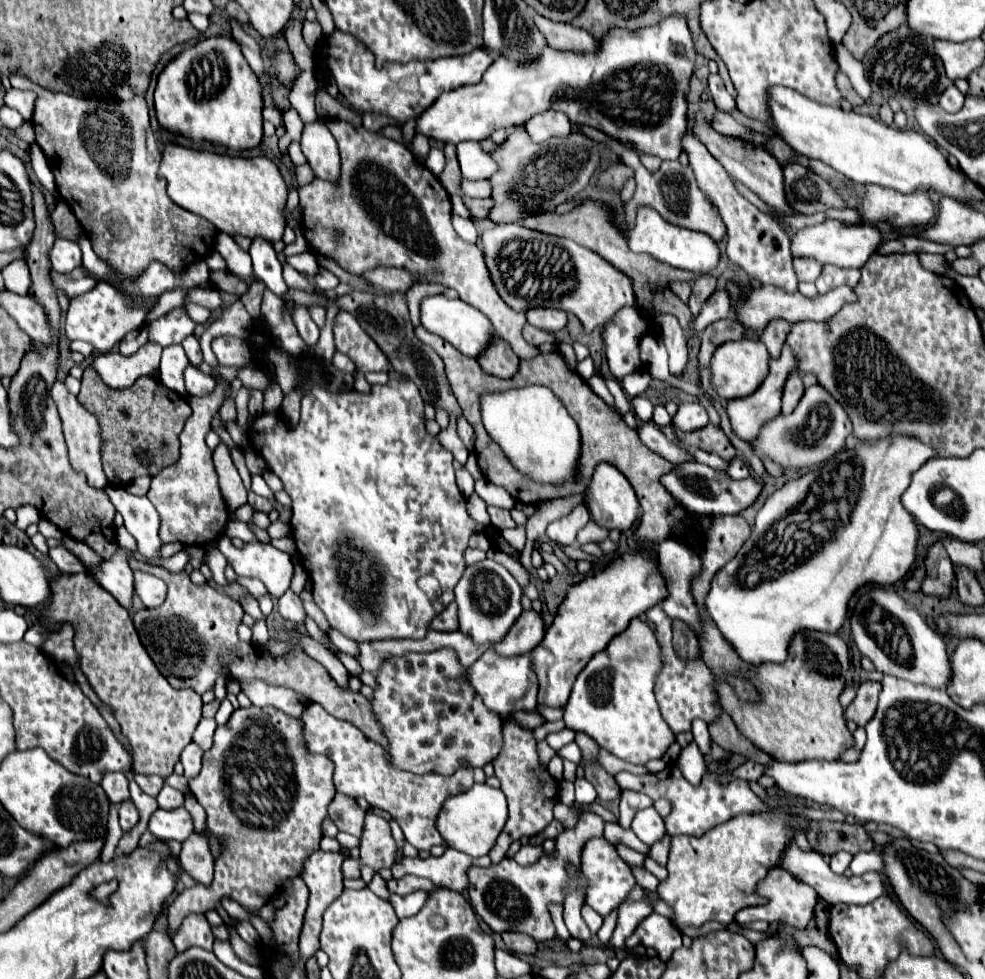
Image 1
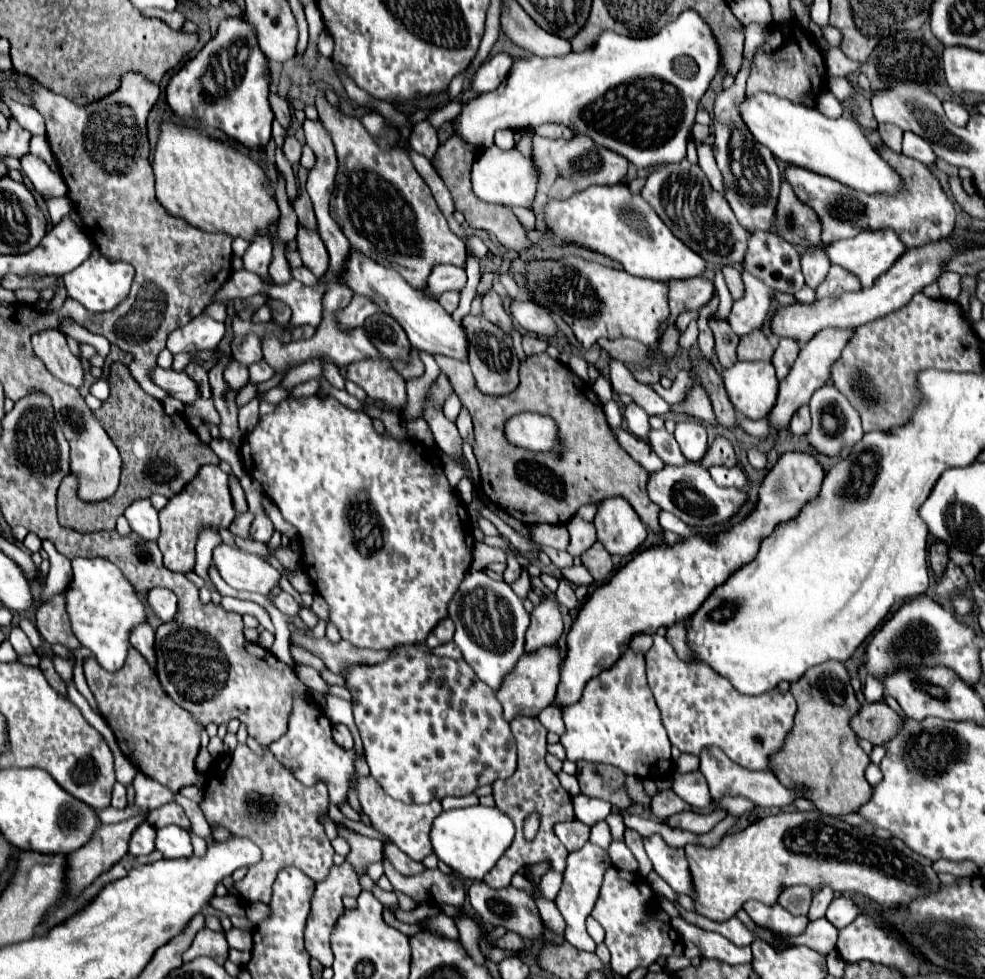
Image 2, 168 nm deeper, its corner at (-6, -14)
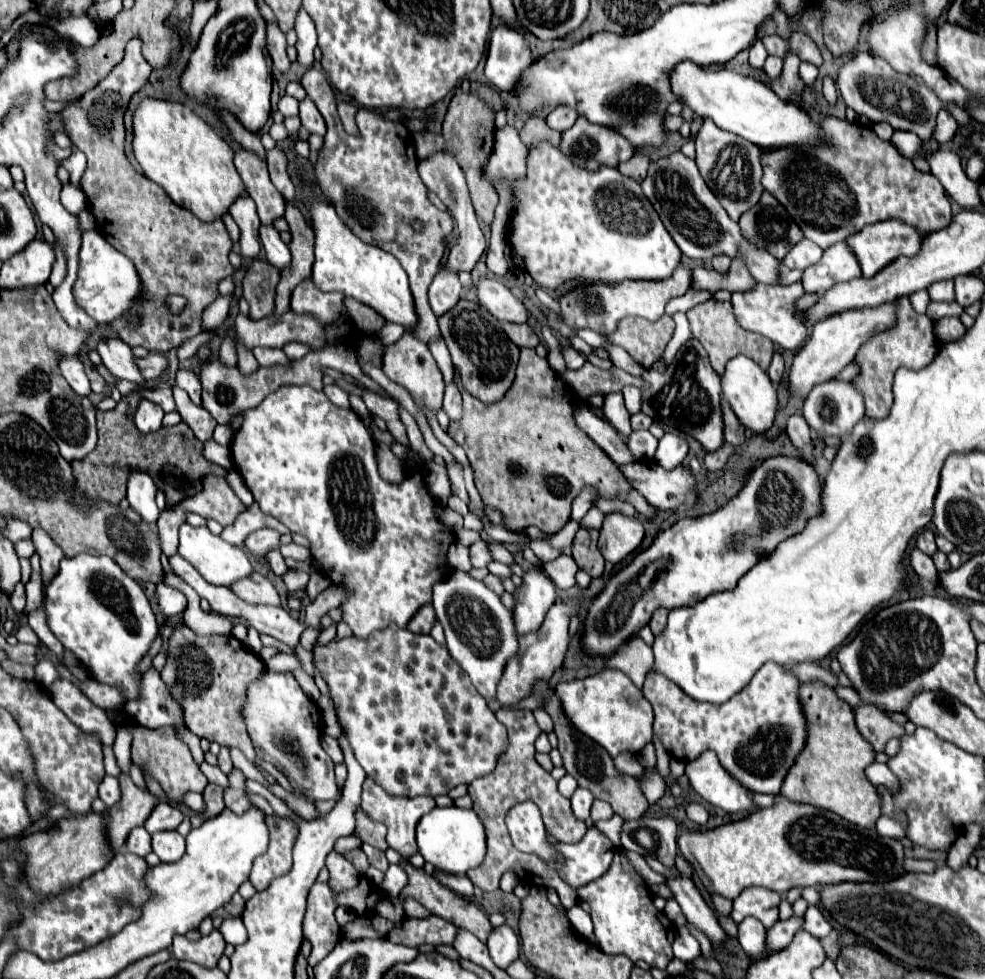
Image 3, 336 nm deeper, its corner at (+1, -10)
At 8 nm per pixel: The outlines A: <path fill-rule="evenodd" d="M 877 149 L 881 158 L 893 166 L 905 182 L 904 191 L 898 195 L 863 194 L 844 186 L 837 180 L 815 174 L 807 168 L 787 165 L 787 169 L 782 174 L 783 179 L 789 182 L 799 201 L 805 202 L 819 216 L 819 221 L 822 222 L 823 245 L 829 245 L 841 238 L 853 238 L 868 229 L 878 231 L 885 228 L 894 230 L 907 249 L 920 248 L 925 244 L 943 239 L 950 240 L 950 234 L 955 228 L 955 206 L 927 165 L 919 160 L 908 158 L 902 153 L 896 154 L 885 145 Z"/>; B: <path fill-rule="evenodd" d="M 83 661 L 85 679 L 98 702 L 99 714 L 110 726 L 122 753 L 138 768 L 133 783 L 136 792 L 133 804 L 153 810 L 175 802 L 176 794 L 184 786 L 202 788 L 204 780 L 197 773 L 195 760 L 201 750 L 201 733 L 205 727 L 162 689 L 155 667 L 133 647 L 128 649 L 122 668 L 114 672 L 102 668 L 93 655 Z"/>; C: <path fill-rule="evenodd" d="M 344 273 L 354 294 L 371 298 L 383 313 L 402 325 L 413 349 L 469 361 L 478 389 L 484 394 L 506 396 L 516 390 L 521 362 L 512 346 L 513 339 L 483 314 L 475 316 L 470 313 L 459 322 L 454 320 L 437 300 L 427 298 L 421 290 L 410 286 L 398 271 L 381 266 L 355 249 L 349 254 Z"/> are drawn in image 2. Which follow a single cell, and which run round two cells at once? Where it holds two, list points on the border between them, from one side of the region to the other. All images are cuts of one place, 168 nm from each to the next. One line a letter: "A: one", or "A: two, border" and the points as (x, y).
A: one
B: two, border (139, 772), (141, 771), (148, 777), (166, 785), (176, 793)
C: two, border (461, 320), (468, 343), (469, 360)

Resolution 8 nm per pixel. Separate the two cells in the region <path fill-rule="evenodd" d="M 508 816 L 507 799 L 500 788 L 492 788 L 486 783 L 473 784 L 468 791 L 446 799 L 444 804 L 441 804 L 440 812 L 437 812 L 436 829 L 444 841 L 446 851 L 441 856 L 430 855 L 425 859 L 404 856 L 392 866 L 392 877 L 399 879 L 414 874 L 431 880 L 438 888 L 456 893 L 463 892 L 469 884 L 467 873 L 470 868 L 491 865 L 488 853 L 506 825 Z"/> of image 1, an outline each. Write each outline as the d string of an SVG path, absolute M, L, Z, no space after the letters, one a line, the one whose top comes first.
M475 783L468 791L456 794L441 804L436 816L436 829L445 847L464 852L472 859L479 859L490 853L508 816L507 799L502 790L486 783Z
M447 848L441 856L430 855L425 859L418 856L409 858L404 856L400 862L392 866L392 877L402 878L406 875L418 876L431 880L438 888L461 893L468 887L468 870L474 866L488 867L491 860L488 855L479 859L472 859L464 852Z

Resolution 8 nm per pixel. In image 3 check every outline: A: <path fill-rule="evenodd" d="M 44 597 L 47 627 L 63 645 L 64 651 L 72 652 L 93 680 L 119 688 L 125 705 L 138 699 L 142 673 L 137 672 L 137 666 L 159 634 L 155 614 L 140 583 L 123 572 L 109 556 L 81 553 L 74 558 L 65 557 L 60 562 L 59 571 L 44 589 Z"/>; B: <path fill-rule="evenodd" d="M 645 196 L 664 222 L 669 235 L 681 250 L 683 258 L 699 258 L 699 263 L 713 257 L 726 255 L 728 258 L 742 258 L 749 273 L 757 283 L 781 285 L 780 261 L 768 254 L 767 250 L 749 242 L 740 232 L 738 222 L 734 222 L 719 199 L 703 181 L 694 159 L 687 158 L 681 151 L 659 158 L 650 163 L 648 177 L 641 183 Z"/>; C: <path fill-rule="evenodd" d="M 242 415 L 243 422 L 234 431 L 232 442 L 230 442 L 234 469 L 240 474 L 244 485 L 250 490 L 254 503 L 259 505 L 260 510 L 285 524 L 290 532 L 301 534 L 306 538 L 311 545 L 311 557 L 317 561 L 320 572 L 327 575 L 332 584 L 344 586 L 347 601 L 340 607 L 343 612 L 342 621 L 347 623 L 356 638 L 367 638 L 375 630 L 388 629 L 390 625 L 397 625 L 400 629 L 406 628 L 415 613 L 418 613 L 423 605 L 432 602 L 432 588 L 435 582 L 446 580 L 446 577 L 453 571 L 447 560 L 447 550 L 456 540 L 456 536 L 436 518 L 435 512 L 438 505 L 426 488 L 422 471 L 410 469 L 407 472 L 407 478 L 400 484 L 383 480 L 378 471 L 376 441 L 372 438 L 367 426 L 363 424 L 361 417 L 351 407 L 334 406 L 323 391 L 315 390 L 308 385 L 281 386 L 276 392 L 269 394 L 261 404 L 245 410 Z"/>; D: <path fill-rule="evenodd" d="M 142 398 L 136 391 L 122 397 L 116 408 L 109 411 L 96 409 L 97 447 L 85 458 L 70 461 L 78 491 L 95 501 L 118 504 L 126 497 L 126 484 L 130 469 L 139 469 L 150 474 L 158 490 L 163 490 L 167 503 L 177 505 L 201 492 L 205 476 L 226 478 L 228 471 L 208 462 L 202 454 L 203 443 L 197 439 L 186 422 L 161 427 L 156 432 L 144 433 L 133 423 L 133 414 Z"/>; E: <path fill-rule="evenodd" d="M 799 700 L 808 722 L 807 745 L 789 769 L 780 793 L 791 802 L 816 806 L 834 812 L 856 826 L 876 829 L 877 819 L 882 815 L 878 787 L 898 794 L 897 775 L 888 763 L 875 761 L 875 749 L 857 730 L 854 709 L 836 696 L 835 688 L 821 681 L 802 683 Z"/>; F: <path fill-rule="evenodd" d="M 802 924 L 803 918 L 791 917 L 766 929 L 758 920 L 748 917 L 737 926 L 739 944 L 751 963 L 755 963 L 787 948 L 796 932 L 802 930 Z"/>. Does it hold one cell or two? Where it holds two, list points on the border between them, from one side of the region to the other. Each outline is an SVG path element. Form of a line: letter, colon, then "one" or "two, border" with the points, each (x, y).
A: one
B: one
C: one
D: one
E: two, border (875, 762), (871, 763), (864, 770), (864, 773), (877, 787)
F: two, border (767, 929), (763, 953), (759, 956), (750, 957)

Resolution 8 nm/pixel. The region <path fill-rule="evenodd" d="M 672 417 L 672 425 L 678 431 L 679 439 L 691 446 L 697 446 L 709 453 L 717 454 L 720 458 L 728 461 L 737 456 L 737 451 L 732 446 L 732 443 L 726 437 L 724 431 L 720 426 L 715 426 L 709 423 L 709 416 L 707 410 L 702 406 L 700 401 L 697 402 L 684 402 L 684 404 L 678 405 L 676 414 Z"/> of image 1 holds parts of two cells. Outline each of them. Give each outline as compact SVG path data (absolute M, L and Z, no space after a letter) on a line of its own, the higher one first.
M700 401L678 405L676 414L671 417L673 427L681 433L694 432L709 424L707 410Z
M711 423L704 426L704 428L700 428L700 430L687 433L678 432L678 435L684 443L717 454L726 461L735 458L738 454L722 428Z

